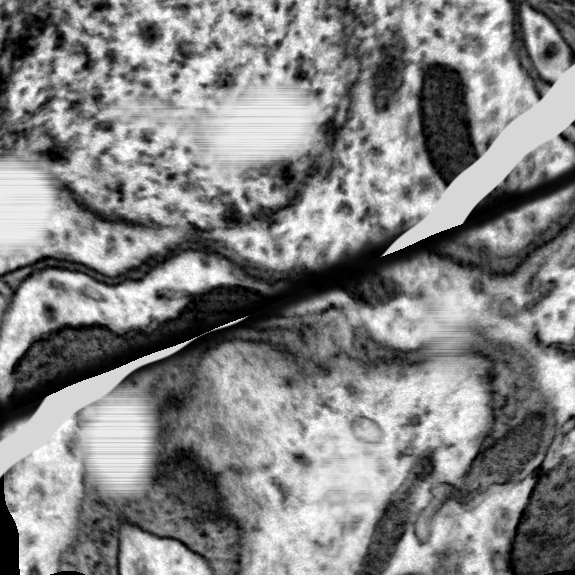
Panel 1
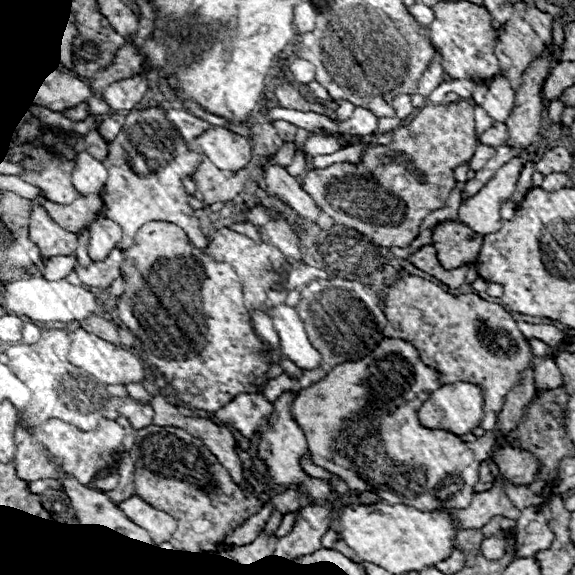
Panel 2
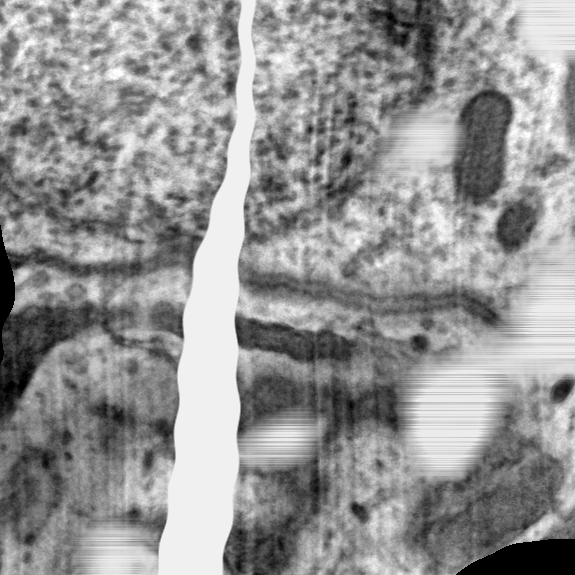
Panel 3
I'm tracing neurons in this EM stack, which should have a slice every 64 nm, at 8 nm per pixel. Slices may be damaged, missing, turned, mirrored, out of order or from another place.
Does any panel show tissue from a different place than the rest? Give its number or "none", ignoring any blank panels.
2

